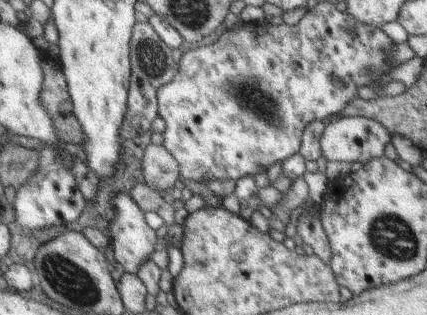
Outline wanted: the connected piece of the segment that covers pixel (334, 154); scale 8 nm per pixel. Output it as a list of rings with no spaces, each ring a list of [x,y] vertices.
[[[344,116],[335,118],[327,124],[318,139],[320,155],[326,161],[346,161],[346,163],[354,163],[361,161],[366,163],[368,160],[382,157],[382,153],[386,153],[386,149],[390,149],[393,145],[393,135],[386,126],[380,125],[377,120],[364,116]]]

